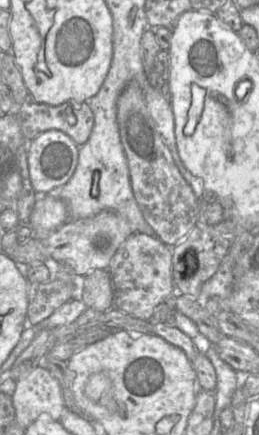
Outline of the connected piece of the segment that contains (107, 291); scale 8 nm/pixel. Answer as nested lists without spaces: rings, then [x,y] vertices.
[[[95,269],[83,277],[82,301],[99,312],[113,308],[114,288],[107,269]]]

